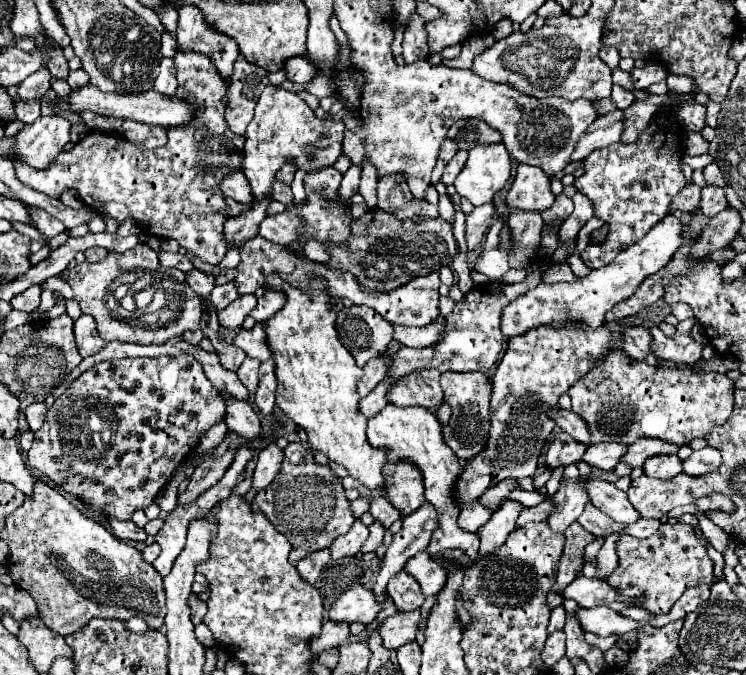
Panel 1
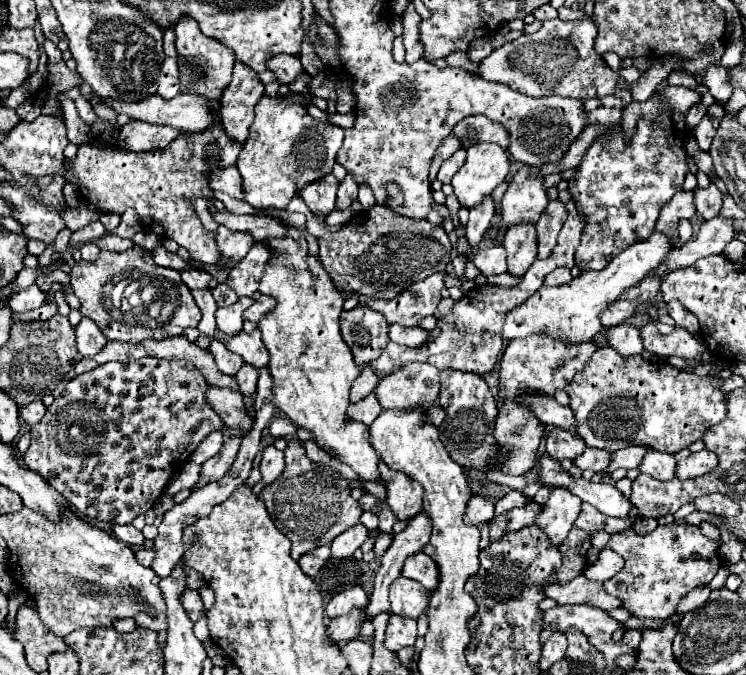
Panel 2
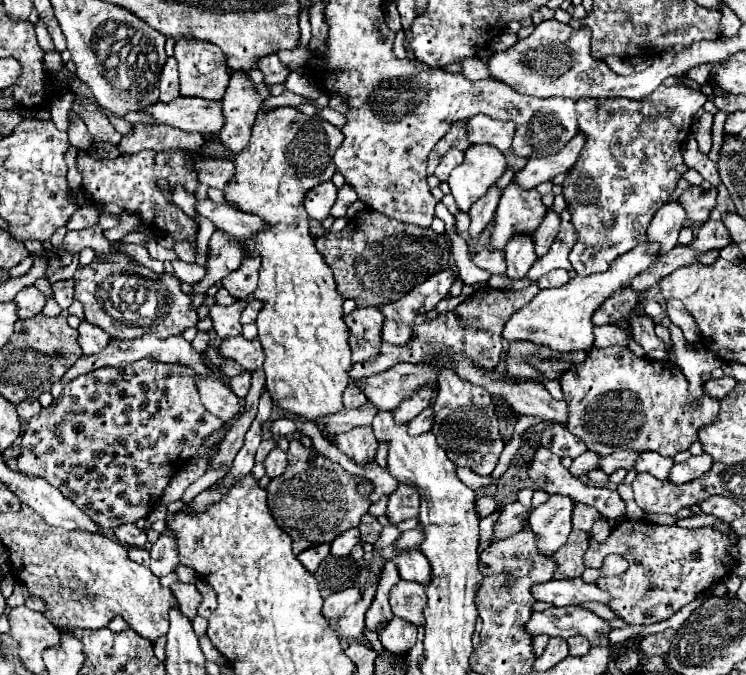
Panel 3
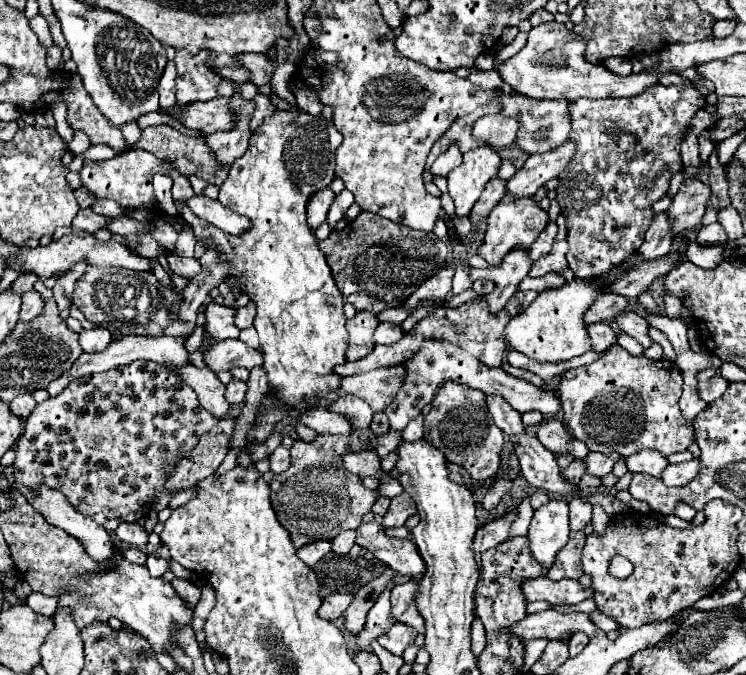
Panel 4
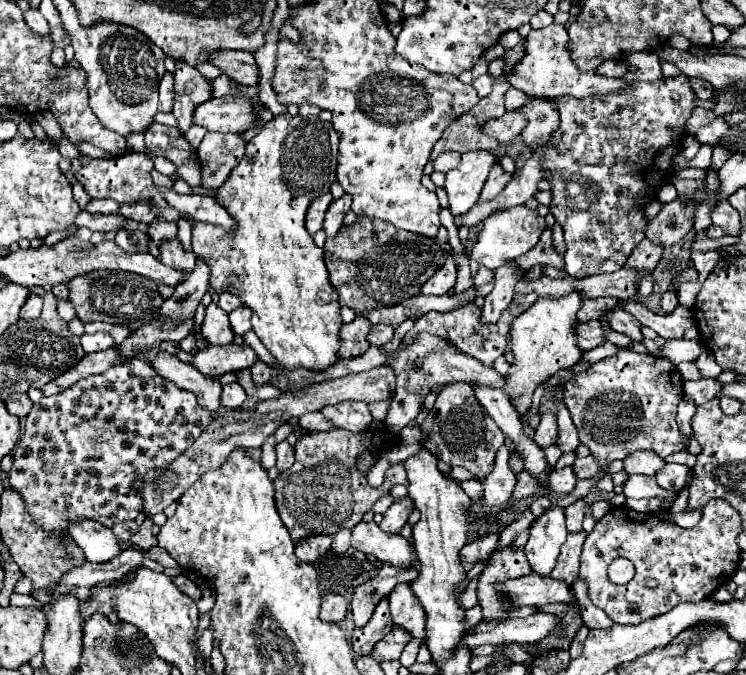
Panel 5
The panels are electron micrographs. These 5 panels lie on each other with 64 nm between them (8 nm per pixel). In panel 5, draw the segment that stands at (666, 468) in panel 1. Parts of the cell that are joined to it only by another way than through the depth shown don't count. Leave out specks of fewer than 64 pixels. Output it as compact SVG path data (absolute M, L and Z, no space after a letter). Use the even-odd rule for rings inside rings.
M640 450L640 452L632 452L632 456L628 456L624 460L624 470L628 474L646 474L646 476L656 476L660 472L660 468L664 468L664 460L656 454L656 452L648 452L648 450Z

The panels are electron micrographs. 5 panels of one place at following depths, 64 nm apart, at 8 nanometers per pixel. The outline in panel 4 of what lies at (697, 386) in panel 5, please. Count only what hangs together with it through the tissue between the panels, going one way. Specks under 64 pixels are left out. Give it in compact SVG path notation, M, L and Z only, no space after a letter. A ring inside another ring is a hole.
M720 374L712 376L708 382L700 382L700 398L708 404L712 404L714 400L718 400L726 390L728 390L730 382L726 378L722 378Z

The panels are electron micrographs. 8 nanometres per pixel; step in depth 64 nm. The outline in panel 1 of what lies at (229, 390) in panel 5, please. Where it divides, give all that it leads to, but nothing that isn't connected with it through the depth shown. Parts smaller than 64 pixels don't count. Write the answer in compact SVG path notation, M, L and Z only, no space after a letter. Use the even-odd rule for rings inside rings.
M246 358L242 362L242 366L238 368L238 378L242 380L242 384L254 394L256 392L256 386L258 386L258 366L260 366L260 360L250 360Z

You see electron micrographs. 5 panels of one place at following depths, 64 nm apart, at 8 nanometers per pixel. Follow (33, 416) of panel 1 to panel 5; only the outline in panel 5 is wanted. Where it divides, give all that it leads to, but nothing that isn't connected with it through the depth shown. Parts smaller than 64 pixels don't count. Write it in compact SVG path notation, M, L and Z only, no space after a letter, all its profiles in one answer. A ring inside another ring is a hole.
M16 394L16 396L8 396L6 400L6 406L8 406L8 412L18 416L18 418L26 418L28 412L32 410L32 402L28 398L28 394Z

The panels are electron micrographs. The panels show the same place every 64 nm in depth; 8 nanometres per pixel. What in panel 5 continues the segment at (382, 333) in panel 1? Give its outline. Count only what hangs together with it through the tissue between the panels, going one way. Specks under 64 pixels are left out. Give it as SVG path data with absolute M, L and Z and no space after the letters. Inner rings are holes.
M356 316L354 322L344 324L344 328L340 330L340 336L344 336L340 356L342 358L354 358L354 356L364 354L370 348L370 342L366 338L370 328L372 328L372 324L368 322L366 316Z

